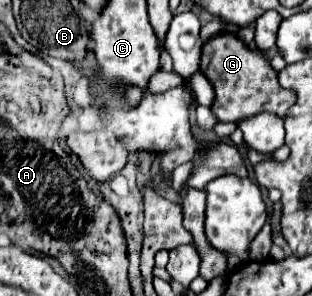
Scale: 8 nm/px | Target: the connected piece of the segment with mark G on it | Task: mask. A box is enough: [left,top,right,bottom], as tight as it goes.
[200,34,296,122]

